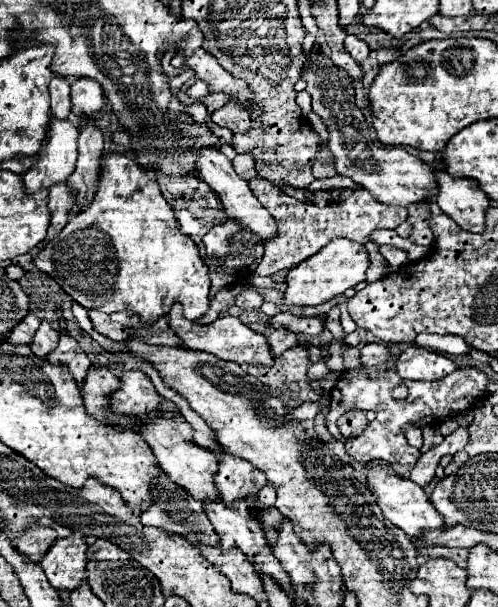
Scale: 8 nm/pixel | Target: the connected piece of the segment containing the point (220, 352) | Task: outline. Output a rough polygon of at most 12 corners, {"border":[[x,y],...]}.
{"border":[[224,316],[212,324],[184,318],[170,328],[190,350],[238,364],[272,364],[268,340]]}

